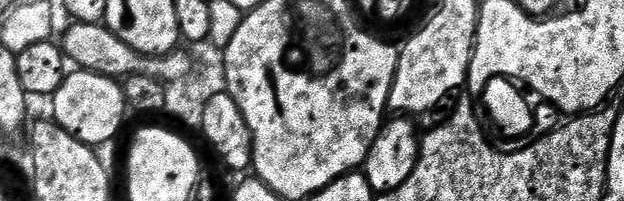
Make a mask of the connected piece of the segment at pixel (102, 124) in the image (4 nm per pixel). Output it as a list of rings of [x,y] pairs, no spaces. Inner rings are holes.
[[[80,69],[76,75],[65,77],[62,87],[50,98],[52,104],[51,120],[57,121],[74,139],[93,147],[101,147],[107,141],[112,141],[120,133],[124,125],[124,112],[129,112],[130,106],[124,98],[123,84],[115,77],[98,75],[85,69]]]

